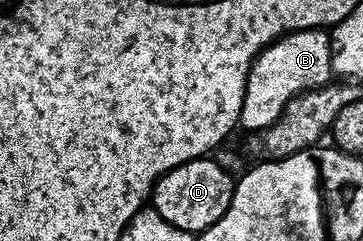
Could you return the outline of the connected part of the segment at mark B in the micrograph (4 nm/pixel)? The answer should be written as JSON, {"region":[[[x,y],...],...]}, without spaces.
{"region":[[[296,29],[293,33],[285,33],[272,45],[266,45],[255,58],[249,71],[249,79],[245,87],[245,99],[241,103],[239,125],[247,131],[258,131],[269,127],[285,111],[287,104],[307,89],[317,89],[320,85],[332,80],[331,71],[331,35],[327,29]]]}

